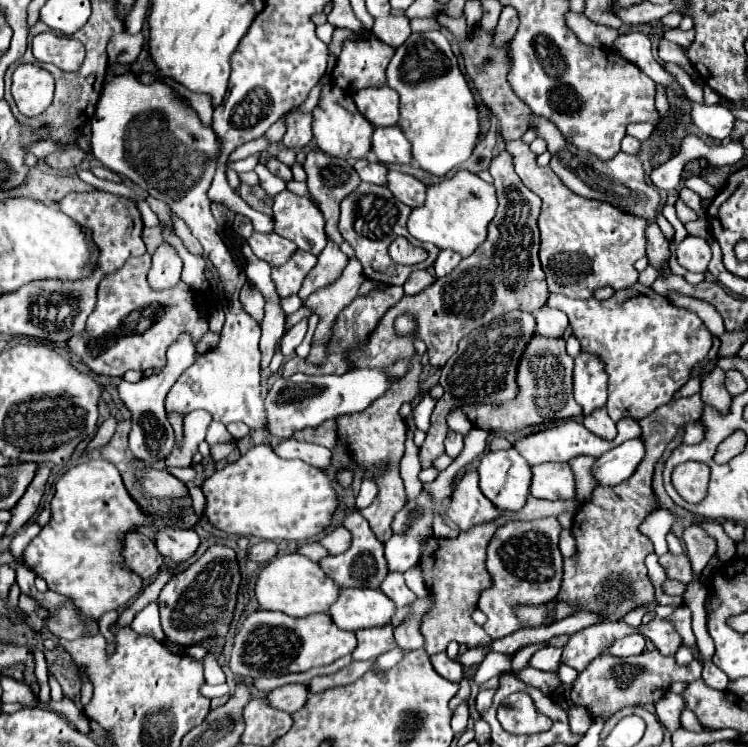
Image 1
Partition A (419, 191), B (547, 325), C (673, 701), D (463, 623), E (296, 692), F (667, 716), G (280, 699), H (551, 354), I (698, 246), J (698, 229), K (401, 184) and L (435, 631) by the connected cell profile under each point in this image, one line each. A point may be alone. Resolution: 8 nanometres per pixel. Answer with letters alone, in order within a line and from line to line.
A K
B
C F
D L
E G
H
I
J

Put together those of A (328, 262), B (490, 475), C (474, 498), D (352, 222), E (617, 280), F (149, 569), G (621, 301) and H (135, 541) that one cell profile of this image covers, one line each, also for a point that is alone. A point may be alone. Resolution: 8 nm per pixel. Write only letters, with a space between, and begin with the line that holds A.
A
B
C
D
E
F H
G

